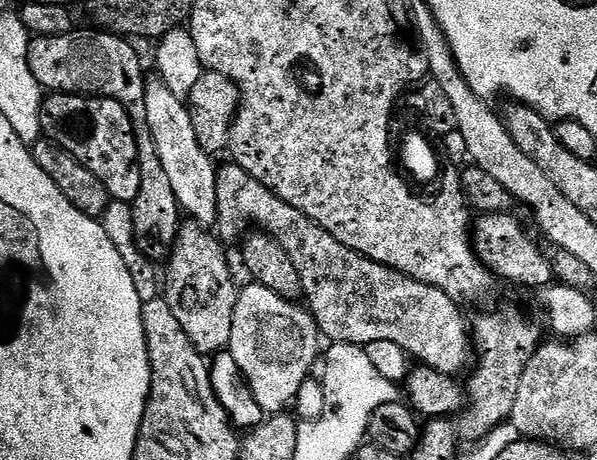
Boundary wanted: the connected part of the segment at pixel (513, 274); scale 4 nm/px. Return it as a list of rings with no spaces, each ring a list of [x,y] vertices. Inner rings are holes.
[[[507,212],[478,215],[471,224],[473,251],[498,281],[510,280],[511,283],[522,284],[525,288],[544,290],[555,280],[551,262],[543,248],[533,241],[532,234],[515,217],[516,215]]]

